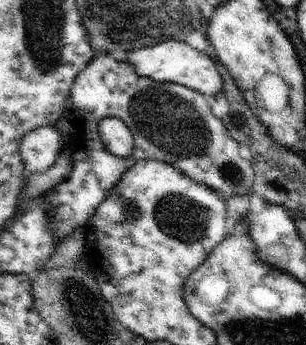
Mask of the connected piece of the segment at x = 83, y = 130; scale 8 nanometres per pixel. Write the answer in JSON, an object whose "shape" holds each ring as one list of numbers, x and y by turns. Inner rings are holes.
{"shape":[[108,54,95,56,88,66,78,74,71,88,72,121,71,140,69,148,72,156,72,172,66,174,66,178,43,193,46,200,46,210,50,215,48,228,54,232,54,236,60,243,66,236,70,236,76,228,86,230,86,222,96,212,96,208,102,204,106,194,122,178,122,174,132,167,136,161,159,160,170,164,178,172,188,176,190,180,204,184,206,188,214,190,220,198,227,201,232,196,250,196,254,186,253,164,242,158,238,152,239,141,230,136,222,119,216,118,201,92,176,83,160,83,148,76,140,76,132,64,126,60,118,61],[116,117,122,120,130,129,134,139,134,150,126,158,118,158,105,149,100,140,98,123,103,118]]}

